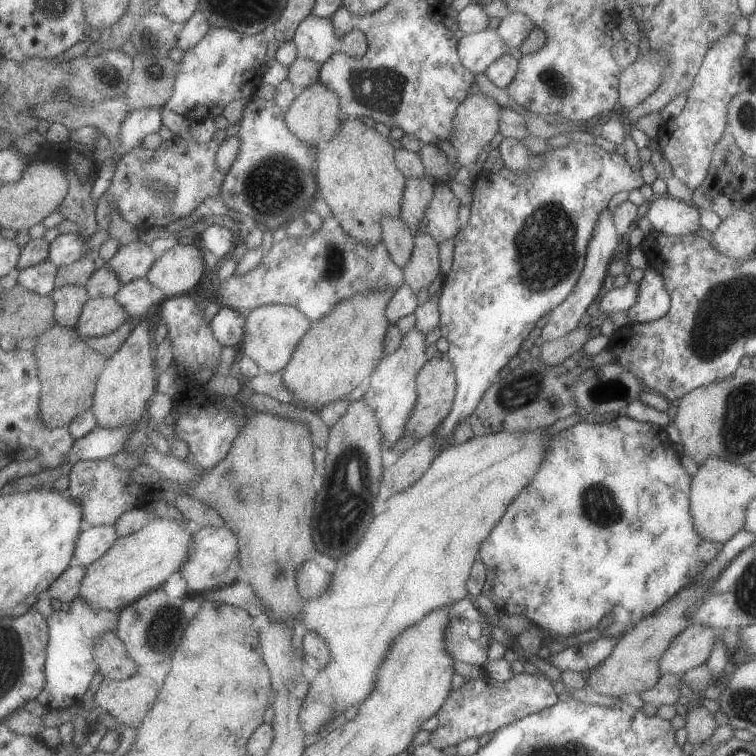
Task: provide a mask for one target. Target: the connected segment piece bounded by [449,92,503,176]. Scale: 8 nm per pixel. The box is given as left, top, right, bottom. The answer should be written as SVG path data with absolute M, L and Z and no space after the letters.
M471 93L462 104L458 106L454 120L452 121L452 134L450 134L450 144L454 147L457 158L457 166L467 168L474 176L478 174L479 167L476 166L478 154L482 152L484 146L488 146L492 138L499 131L500 116L502 107L486 94Z

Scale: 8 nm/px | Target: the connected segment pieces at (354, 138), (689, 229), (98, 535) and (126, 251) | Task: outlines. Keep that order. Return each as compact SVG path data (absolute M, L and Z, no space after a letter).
M346 117L341 134L330 144L319 151L318 180L321 184L320 196L326 200L332 210L332 215L344 227L346 234L353 236L358 242L370 246L378 246L382 242L382 222L386 217L401 218L402 198L406 177L394 164L394 148L375 127L366 126L358 117Z
M668 194L653 197L646 214L653 230L668 236L694 235L702 227L696 206Z
M116 525L86 528L78 542L76 557L82 565L89 567L104 558L113 549L119 537Z
M140 240L123 246L108 264L118 272L122 282L130 284L134 280L147 277L157 265L158 259L153 246Z

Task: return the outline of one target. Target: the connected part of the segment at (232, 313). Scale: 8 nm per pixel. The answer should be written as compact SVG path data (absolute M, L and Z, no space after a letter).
M222 306L212 321L215 334L224 346L236 348L245 342L248 313L232 306Z

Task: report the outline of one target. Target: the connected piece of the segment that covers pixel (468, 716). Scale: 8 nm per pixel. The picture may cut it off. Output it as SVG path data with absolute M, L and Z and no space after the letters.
M529 673L519 674L503 683L494 682L494 679L491 680L486 674L478 680L466 680L462 688L451 690L444 706L435 714L440 724L431 732L429 743L436 750L442 751L463 740L478 739L483 734L490 734L525 716L550 708L559 701L551 682L550 678L544 679Z

